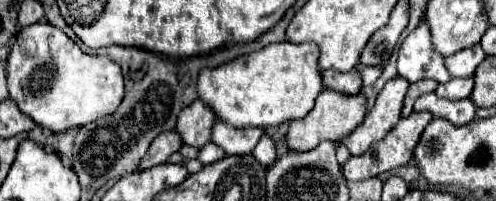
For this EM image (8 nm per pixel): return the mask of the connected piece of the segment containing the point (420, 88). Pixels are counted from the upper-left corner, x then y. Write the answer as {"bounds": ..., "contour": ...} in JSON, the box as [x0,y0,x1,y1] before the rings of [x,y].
{"bounds":[402,80,438,118],"contour":[[[420,80],[420,82],[414,82],[410,88],[408,88],[408,94],[406,94],[406,100],[404,100],[404,108],[402,108],[402,116],[408,118],[412,108],[414,108],[414,102],[418,96],[422,94],[428,94],[428,92],[434,92],[438,86],[438,82],[434,80]]]}

